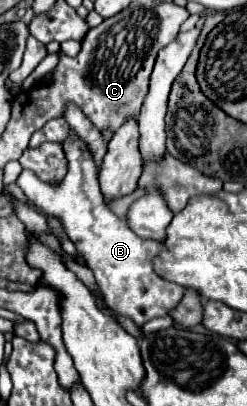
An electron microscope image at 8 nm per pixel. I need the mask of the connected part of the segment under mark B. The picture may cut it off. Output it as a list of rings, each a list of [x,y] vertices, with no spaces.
[[[72,131],[70,137],[64,141],[64,151],[68,159],[68,175],[58,187],[40,181],[32,171],[26,169],[22,169],[22,173],[18,175],[16,185],[40,211],[62,219],[68,237],[74,241],[76,249],[84,255],[104,295],[104,301],[112,311],[130,317],[138,327],[142,327],[154,317],[170,315],[170,311],[182,301],[186,287],[178,287],[176,283],[166,283],[166,279],[154,275],[154,255],[162,251],[162,243],[134,235],[128,223],[118,219],[102,203],[102,193],[98,187],[98,177],[92,157],[84,147],[84,143],[80,143]]]

